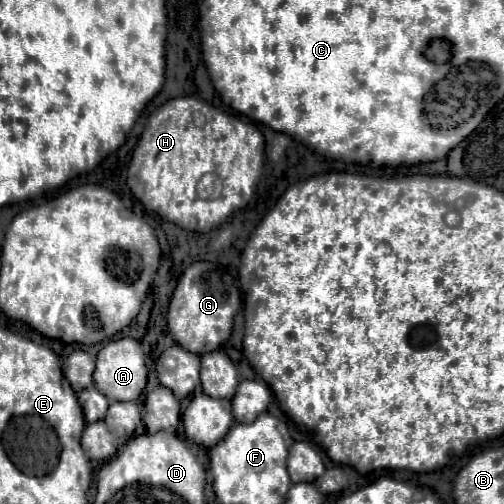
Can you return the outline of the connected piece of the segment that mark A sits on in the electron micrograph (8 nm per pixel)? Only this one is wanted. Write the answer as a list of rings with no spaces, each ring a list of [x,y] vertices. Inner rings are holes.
[[[125,337],[119,341],[109,341],[97,355],[97,369],[95,369],[95,387],[111,401],[137,401],[141,391],[147,385],[147,367],[143,359],[143,349],[139,341]]]

